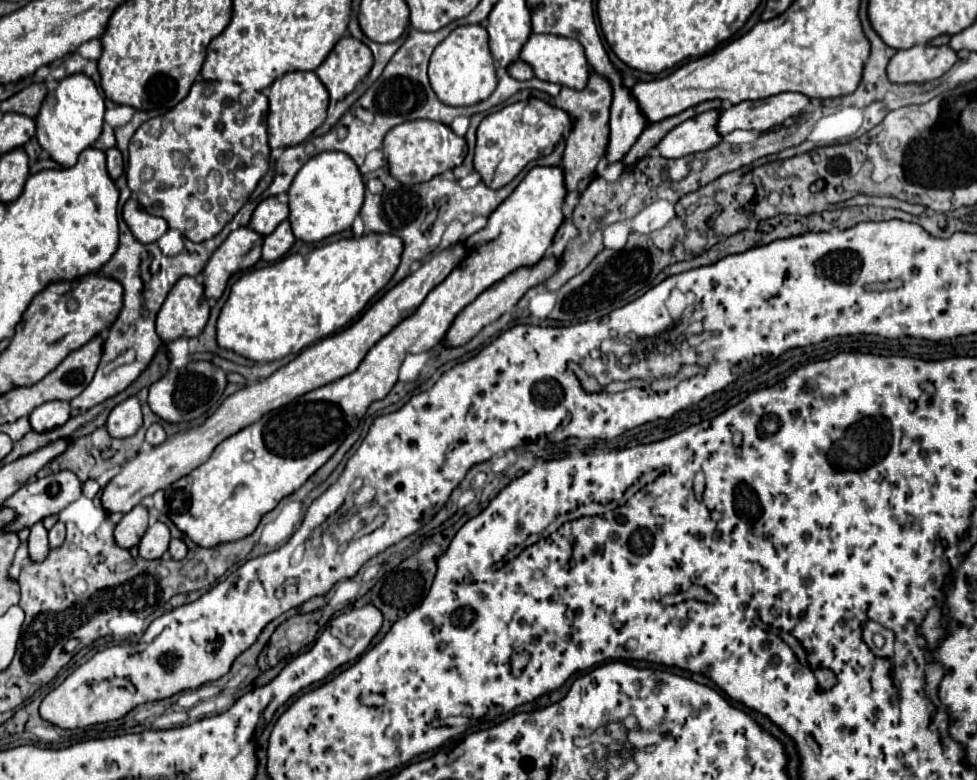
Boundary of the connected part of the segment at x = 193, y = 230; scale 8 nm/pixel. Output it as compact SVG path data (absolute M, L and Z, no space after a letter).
M196 80L190 94L170 112L146 120L130 140L128 186L144 210L168 222L192 242L214 238L246 204L260 178L268 172L268 98L256 90L242 90L238 84Z

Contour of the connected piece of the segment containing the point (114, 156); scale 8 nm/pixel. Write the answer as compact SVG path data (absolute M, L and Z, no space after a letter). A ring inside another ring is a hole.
M118 148L106 150L106 162L108 162L108 174L112 180L116 180L124 172L124 160Z

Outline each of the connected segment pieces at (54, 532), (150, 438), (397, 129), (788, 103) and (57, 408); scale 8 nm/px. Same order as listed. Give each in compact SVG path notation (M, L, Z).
M58 520L58 522L52 526L52 530L50 530L50 546L52 546L52 548L60 546L60 544L64 542L64 534L66 534L64 522L60 522L60 520Z
M152 424L152 426L146 430L146 442L148 442L150 446L162 444L166 438L168 438L168 436L166 436L166 432L164 432L164 428L162 428L160 424Z
M412 120L394 126L384 138L384 154L388 154L390 174L402 184L420 184L446 170L462 164L466 140L456 136L446 124L434 120Z
M776 94L774 98L762 98L758 102L724 106L718 114L716 132L720 136L726 136L734 130L766 132L798 116L808 106L808 102L810 100L804 94Z
M54 400L38 406L30 414L30 426L34 432L48 432L52 428L66 424L68 418L70 418L70 404Z

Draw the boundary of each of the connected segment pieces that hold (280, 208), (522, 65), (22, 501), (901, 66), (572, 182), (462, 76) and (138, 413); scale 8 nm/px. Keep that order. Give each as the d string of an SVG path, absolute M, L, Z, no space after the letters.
M270 196L266 200L262 200L256 210L252 212L250 218L250 228L254 228L258 234L268 236L276 230L276 226L280 222L284 222L288 218L288 204L282 204L280 200L276 200L276 196Z
M522 60L512 62L512 64L508 66L508 74L510 74L512 78L516 78L516 80L530 80L530 78L534 78L534 72L532 72L530 66L526 66L526 62L522 62Z
M60 470L46 478L24 484L16 494L12 494L4 506L18 510L22 526L30 528L34 522L50 514L58 514L68 504L82 496L82 482L70 470Z
M916 44L910 50L898 50L888 66L888 78L896 84L922 84L940 78L958 60L950 46Z
M596 72L590 74L584 90L572 90L572 88L564 86L560 90L560 94L556 96L556 108L568 112L572 118L572 128L566 136L566 148L564 148L564 158L562 158L568 192L576 190L576 186L582 178L590 178L596 164L606 154L606 142L608 142L608 134L610 134L610 128L608 128L610 104L612 104L610 80Z
M480 24L454 28L448 38L434 48L428 66L428 78L440 102L448 106L472 106L486 100L496 88L496 68L488 50L486 28Z
M136 396L120 402L108 416L106 428L112 438L128 438L138 432L142 426L142 410Z

